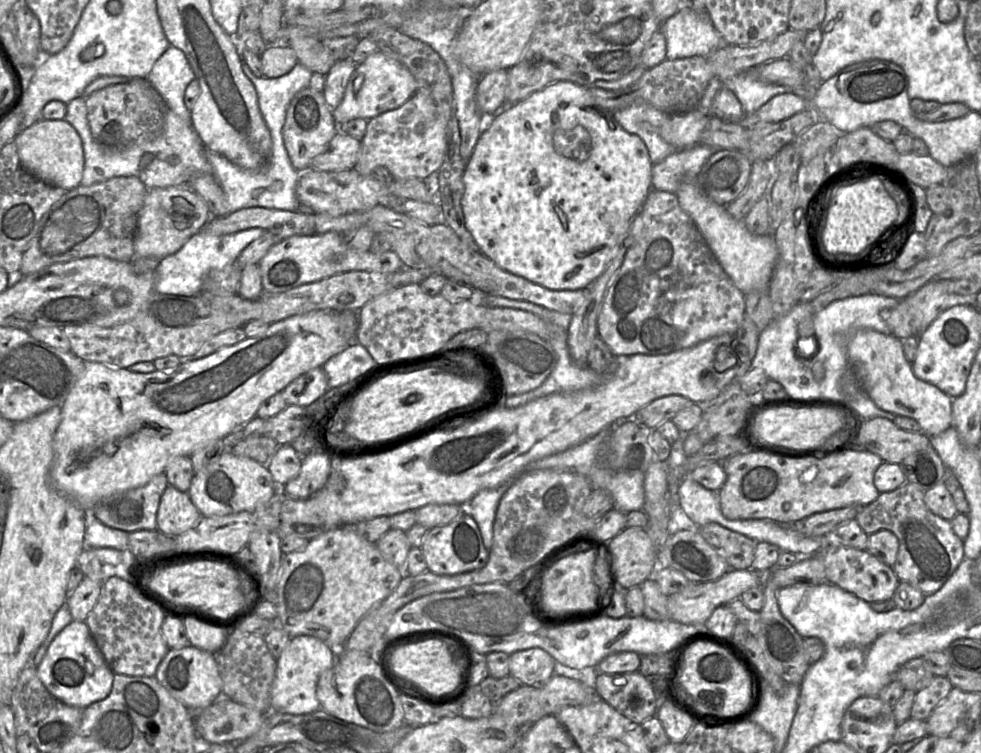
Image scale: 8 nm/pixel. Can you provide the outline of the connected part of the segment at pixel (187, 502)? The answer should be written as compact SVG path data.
M167 486L157 511L157 529L160 532L176 537L194 528L202 517L187 492Z

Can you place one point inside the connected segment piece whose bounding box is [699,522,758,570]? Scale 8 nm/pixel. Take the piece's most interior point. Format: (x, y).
(738, 550)

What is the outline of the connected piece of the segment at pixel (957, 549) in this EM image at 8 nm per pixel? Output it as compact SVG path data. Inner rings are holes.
M906 482L894 491L881 493L874 502L860 508L855 519L867 535L880 530L894 533L899 548L893 570L899 581L910 584L924 595L930 595L942 588L965 555L964 541L955 534L950 521L927 508L924 494L920 486Z

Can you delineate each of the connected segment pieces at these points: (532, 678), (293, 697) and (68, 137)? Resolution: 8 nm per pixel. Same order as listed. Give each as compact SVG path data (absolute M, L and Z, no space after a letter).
M541 648L520 650L509 655L509 673L522 685L542 685L555 672L556 661Z
M299 635L291 637L288 645L279 656L275 678L270 693L270 710L284 714L308 714L321 708L316 696L320 675L335 664L335 652L320 639Z
M39 119L21 130L14 139L22 167L43 182L66 191L80 185L84 169L84 153L81 138L65 119Z

